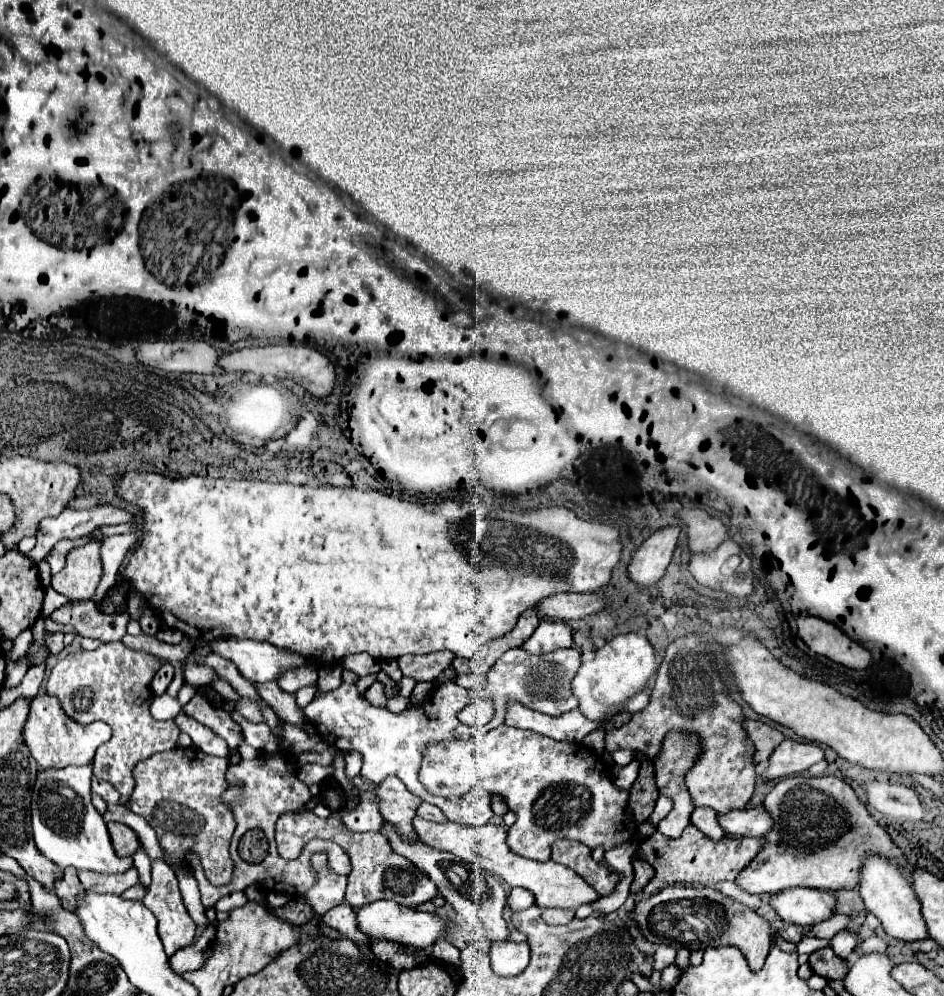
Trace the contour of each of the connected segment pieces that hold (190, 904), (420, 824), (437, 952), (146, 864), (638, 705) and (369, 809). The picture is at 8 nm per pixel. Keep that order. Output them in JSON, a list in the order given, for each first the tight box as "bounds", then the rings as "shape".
[{"bounds":[176,869,208,925],"shape":[[[182,869],[176,871],[178,875],[178,881],[180,881],[180,891],[182,891],[182,897],[184,897],[184,905],[190,913],[190,917],[194,919],[196,925],[208,925],[208,917],[206,917],[206,909],[200,901],[200,891],[198,891],[198,883],[192,875],[184,873]]]},{"bounds":[414,817,598,911],"shape":[[[414,817],[414,831],[418,833],[422,843],[480,865],[484,871],[490,871],[492,875],[500,877],[510,887],[528,889],[534,895],[536,905],[542,909],[564,907],[564,909],[576,911],[580,905],[586,905],[586,903],[592,903],[598,899],[598,893],[594,893],[594,889],[570,867],[554,863],[552,859],[540,863],[540,861],[532,861],[532,859],[514,855],[506,845],[504,825],[486,823],[482,827],[470,827],[470,825],[460,825],[460,823],[434,823],[434,821],[426,821],[422,817]]]},{"bounds":[432,939,464,973],"shape":[[[438,939],[432,945],[432,955],[436,959],[442,959],[444,963],[452,963],[458,969],[458,973],[464,973],[464,967],[462,967],[462,961],[460,961],[460,951],[452,943],[448,943],[444,939]]]},{"bounds":[133,848,151,887],"shape":[[[140,848],[133,856],[133,864],[139,874],[139,884],[148,887],[151,883],[151,859],[144,849]]]},{"bounds":[626,689,650,713],"shape":[[[650,689],[642,691],[642,695],[634,695],[634,699],[630,699],[630,703],[626,703],[626,711],[630,711],[630,713],[642,711],[646,707],[648,699],[650,699]]]},{"bounds":[342,775,384,833],"shape":[[[360,775],[354,779],[354,785],[362,791],[362,803],[354,809],[354,811],[346,811],[342,815],[342,823],[352,832],[374,832],[380,833],[384,819],[382,815],[378,815],[378,807],[374,807],[374,799],[370,799],[370,795],[374,795],[374,783],[362,783]]]}]

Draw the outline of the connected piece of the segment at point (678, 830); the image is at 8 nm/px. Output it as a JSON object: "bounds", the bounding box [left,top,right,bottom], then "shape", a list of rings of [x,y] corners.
{"bounds":[652,731,702,837],"shape":[[[670,731],[664,741],[662,741],[662,749],[660,753],[652,759],[654,763],[654,775],[656,775],[656,785],[658,785],[658,791],[666,797],[672,799],[674,807],[672,811],[658,823],[658,831],[666,837],[678,837],[682,835],[684,827],[690,823],[690,815],[692,811],[696,809],[692,799],[690,799],[690,793],[686,789],[686,783],[684,783],[684,775],[694,767],[694,763],[698,761],[702,753],[702,747],[700,747],[700,737],[696,733],[688,733],[688,731]]]}

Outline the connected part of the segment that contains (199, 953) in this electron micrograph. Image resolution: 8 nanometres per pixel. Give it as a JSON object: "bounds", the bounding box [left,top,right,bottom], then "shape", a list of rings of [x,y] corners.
{"bounds":[170,923,216,975],"shape":[[[210,923],[208,929],[202,933],[202,937],[200,937],[196,943],[192,943],[192,945],[176,951],[176,953],[170,957],[170,967],[172,967],[174,971],[178,971],[180,975],[182,975],[182,973],[188,973],[188,971],[198,971],[198,969],[202,969],[204,963],[206,963],[206,961],[210,959],[210,955],[212,955],[212,945],[214,945],[214,941],[216,941],[216,923]]]}

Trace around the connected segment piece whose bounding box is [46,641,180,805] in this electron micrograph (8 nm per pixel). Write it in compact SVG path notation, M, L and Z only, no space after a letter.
M120 641L104 643L90 653L74 653L58 661L48 677L48 695L54 695L60 701L64 713L76 723L94 723L104 721L112 729L110 743L104 743L96 751L96 777L114 785L120 793L120 805L130 801L134 791L132 769L138 761L148 759L154 753L170 751L176 747L178 725L174 721L156 721L150 715L150 681L156 671L162 667L162 661L146 651L132 651Z

